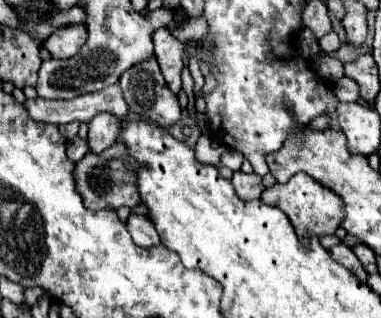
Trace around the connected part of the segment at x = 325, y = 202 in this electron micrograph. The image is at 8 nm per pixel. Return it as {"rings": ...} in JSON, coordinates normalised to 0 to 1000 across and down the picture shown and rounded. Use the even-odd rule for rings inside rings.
{"rings":[[[777,547],[751,579],[719,579],[714,591],[698,591],[688,604],[688,629],[703,648],[735,654],[761,686],[787,755],[803,755],[808,736],[829,736],[829,742],[877,736],[877,723],[892,711],[906,676],[898,623],[877,610],[866,591],[829,572],[824,560],[814,560],[808,547]]]}

